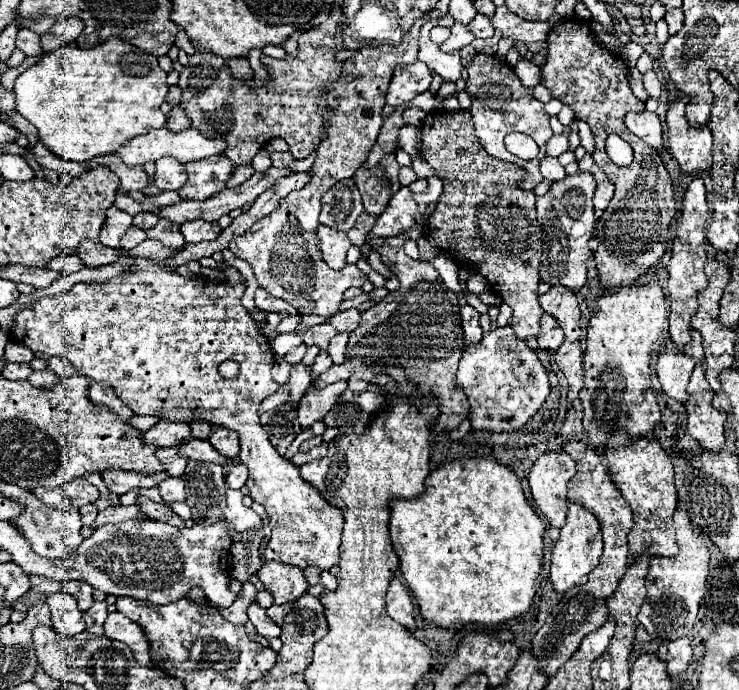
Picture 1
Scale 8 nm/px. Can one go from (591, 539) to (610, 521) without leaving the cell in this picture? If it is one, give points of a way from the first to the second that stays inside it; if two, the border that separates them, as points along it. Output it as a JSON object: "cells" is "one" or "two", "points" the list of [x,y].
{"cells":"two","points":[[588,579],[590,572],[599,564],[599,559],[603,552],[601,526],[592,512],[573,502]]}

